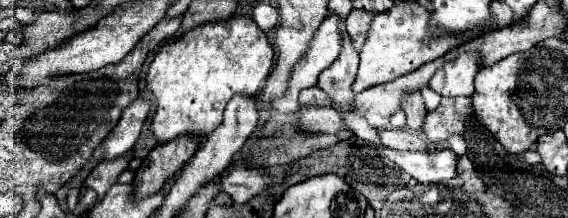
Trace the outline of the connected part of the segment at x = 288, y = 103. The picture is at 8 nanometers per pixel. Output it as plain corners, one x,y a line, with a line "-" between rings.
327,16
327,20
323,20
323,24
317,28
315,36
311,38
311,46
307,46
307,52
303,52
299,64
295,64
291,72
289,90
273,102
273,108
277,112
295,112
299,92
303,88
315,86
319,74
337,58
341,50
341,32
337,28
337,22
337,16

